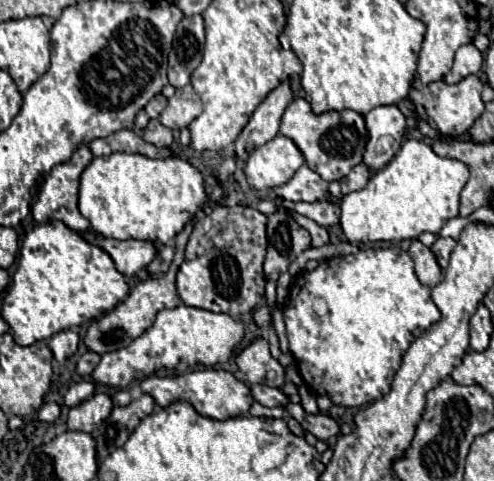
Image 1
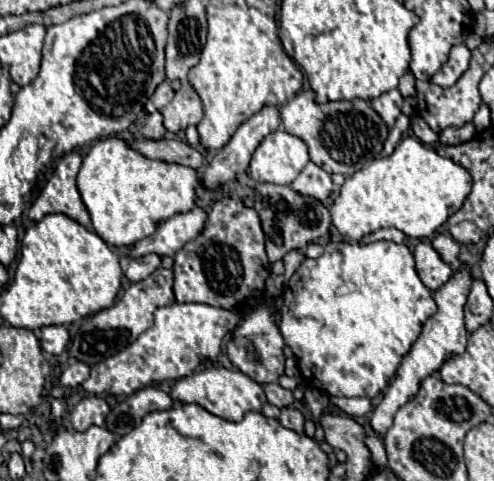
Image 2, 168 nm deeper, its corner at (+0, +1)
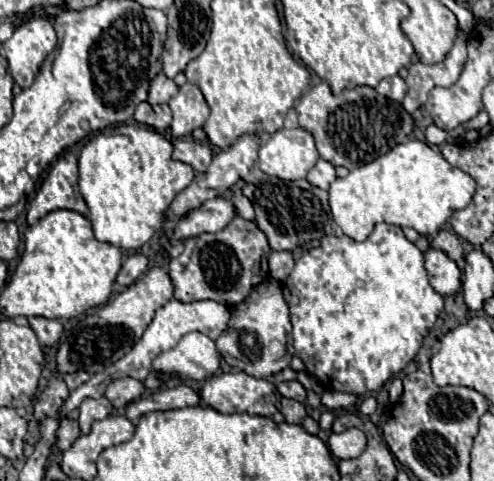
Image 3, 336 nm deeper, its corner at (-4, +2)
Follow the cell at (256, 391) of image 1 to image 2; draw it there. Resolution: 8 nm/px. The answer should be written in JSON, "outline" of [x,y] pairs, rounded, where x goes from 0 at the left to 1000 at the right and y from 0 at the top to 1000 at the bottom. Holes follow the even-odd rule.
{"outline":[[[563,794],[534,798],[530,807],[534,807],[534,819],[538,819],[543,836],[547,836],[547,840],[555,840],[555,844],[563,844],[563,848],[579,848],[579,844],[587,844],[587,840],[595,836],[591,815],[587,815],[587,811],[579,811],[579,807],[571,807]]]}

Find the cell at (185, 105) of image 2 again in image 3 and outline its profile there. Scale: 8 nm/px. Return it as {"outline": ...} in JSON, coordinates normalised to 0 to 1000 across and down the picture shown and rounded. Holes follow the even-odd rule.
{"outline":[[[389,173],[368,177],[356,202],[340,210],[340,218],[348,227],[348,260],[344,260],[348,285],[389,281],[389,272],[397,264],[409,264],[425,239],[425,222],[409,189]]]}

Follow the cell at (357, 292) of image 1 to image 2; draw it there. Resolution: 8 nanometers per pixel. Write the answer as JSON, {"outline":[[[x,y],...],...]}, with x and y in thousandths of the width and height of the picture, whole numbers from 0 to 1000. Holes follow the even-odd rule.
{"outline":[[[668,503],[648,536],[619,536],[583,582],[567,653],[567,694],[591,723],[619,802],[652,811],[664,823],[757,827],[798,786],[806,757],[850,699],[858,669],[883,653],[883,628],[846,578],[834,524],[822,507],[757,503],[725,511],[709,503]]]}

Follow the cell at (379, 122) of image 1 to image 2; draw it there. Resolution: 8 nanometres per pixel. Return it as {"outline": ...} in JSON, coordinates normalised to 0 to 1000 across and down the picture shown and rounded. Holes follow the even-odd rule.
{"outline":[[[789,187],[753,212],[753,225],[769,237],[769,245],[777,245],[785,266],[794,266],[802,245],[814,237],[814,208],[818,204],[806,187]]]}

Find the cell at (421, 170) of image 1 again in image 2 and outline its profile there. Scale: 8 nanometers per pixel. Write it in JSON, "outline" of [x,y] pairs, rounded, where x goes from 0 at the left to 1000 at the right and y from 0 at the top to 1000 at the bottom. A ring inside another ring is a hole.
{"outline":[[[826,283],[785,328],[761,328],[749,345],[700,370],[688,407],[668,428],[672,466],[713,503],[769,474],[806,474],[830,495],[874,495],[931,437],[951,387],[955,370],[935,345],[883,320],[874,304],[846,287]]]}

